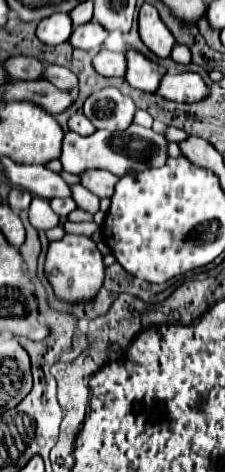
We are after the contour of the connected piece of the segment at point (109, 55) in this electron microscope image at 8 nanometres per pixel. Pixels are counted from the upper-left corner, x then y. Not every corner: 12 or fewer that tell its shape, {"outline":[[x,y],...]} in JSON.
{"outline":[[102,49],[94,69],[104,77],[126,77],[126,53]]}

